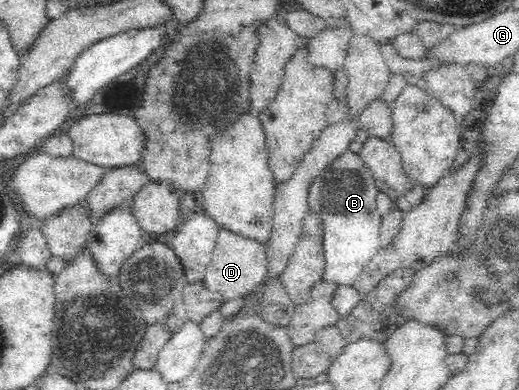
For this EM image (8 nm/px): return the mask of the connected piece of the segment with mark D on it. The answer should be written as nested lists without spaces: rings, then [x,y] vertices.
[[[220,229],[215,239],[213,257],[208,265],[202,283],[211,292],[221,297],[223,302],[243,297],[255,288],[262,286],[269,273],[266,247],[257,240]]]

